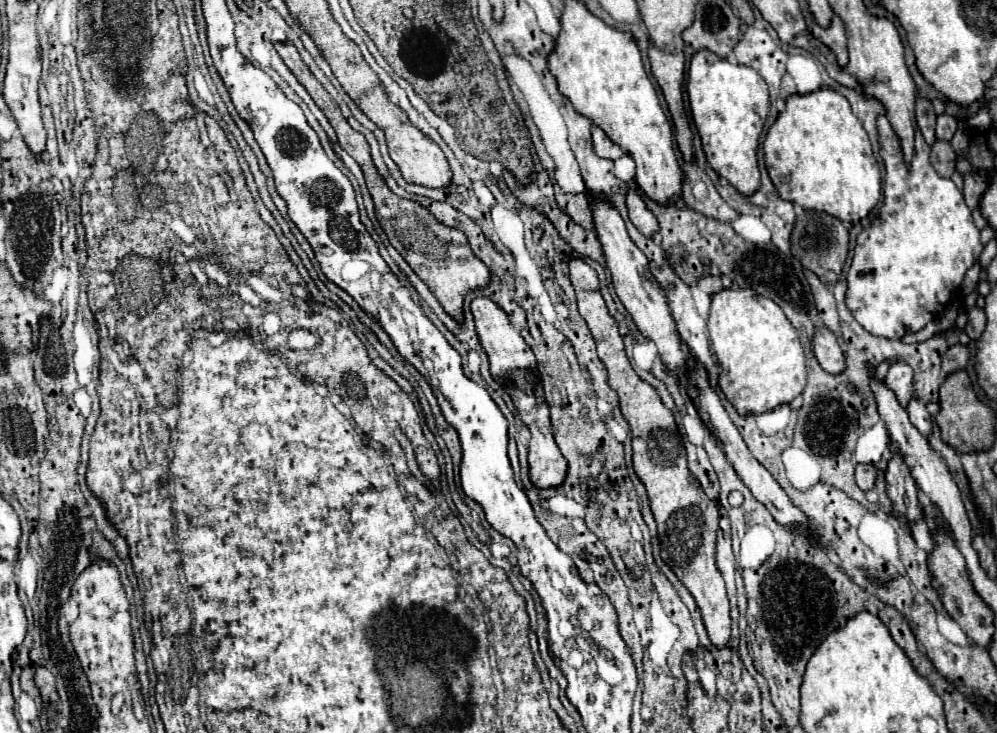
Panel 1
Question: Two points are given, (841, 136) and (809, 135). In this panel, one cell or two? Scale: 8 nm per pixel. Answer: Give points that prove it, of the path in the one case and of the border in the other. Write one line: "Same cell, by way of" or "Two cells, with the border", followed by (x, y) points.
Same cell, by way of (825, 139)

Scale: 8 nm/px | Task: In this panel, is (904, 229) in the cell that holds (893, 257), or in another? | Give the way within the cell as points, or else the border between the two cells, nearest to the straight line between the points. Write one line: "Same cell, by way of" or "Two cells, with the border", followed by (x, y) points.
Same cell, by way of (906, 244)

